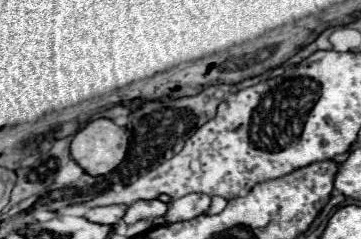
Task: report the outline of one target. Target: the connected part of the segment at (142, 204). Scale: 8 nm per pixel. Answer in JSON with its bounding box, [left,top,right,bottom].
[124,199,166,223]

